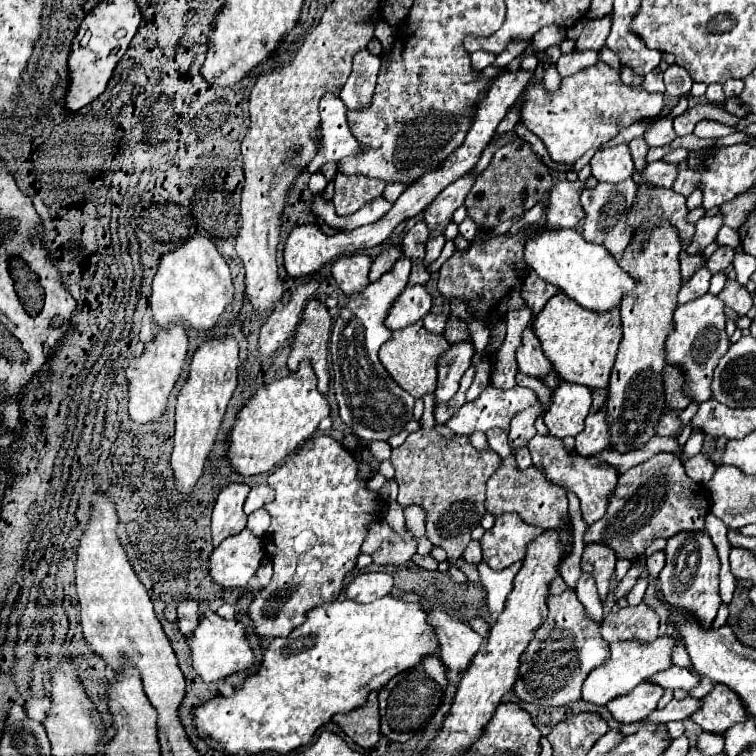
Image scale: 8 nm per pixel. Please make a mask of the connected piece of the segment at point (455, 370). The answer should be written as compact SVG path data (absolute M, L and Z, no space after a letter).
M457 343L457 345L451 345L451 349L447 353L441 355L441 361L437 366L439 383L437 383L437 391L435 391L435 407L441 403L449 403L453 399L453 395L459 389L459 379L471 365L473 353L475 353L473 345Z

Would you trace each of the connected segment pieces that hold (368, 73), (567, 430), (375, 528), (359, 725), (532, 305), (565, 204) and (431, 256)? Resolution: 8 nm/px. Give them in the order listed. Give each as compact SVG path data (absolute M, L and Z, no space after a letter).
M367 49L357 53L357 57L353 59L353 73L339 93L347 109L366 108L371 104L377 87L379 67L381 67L381 59L371 55Z
M561 381L551 399L551 407L543 415L549 433L559 439L567 435L575 437L577 433L581 433L585 417L591 409L591 389L587 389L585 385Z
M385 519L381 521L375 521L371 527L369 527L369 535L365 537L367 541L361 545L361 553L367 553L367 555L373 555L383 541L387 541L391 537L393 529L387 525Z
M375 691L369 695L369 701L363 707L357 707L347 715L333 717L333 721L363 749L371 749L379 741L381 737L379 719L381 717L379 717L379 705L377 705Z
M529 271L523 287L525 287L525 289L523 289L523 299L527 301L527 305L529 305L529 309L533 311L533 315L537 315L537 313L545 307L545 303L547 303L553 295L559 293L559 289L557 289L555 285L549 285L547 281L541 281L541 279L537 277L537 273L533 273L533 271Z
M561 181L551 187L549 203L547 203L547 225L553 229L573 229L579 221L583 221L585 211L579 203L581 183Z
M440 235L437 238L429 238L426 244L425 265L430 265L441 254L441 251L446 243L444 235Z

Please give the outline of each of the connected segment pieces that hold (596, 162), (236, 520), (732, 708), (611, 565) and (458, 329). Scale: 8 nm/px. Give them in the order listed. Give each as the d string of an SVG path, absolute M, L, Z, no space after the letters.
M619 143L609 149L599 149L591 159L591 173L597 181L621 183L633 177L635 165L629 153L629 143Z
M235 481L221 487L217 501L215 501L215 507L213 507L213 521L211 521L215 547L223 539L237 535L239 531L245 529L247 515L243 511L243 503L245 503L249 491L251 491L249 485L235 483Z
M713 685L711 693L701 697L701 707L689 719L701 725L703 731L725 733L733 723L745 721L745 717L745 705L737 701L737 693L725 689L725 685Z
M585 545L581 569L585 573L595 575L601 601L609 593L609 579L615 571L615 563L617 563L617 555L613 553L613 549L607 549L607 545Z
M449 315L443 337L449 343L453 343L453 341L469 341L469 343L473 343L473 337L469 333L469 323L465 319L461 319L461 317L455 317L455 315Z

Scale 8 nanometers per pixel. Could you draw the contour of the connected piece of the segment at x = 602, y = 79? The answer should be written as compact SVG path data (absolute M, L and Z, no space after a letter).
M599 61L581 73L565 77L561 89L553 95L543 93L541 83L529 87L521 109L521 121L545 143L555 163L573 165L587 149L603 147L635 121L657 117L663 107L661 93L649 93L643 87L627 87L617 71Z

